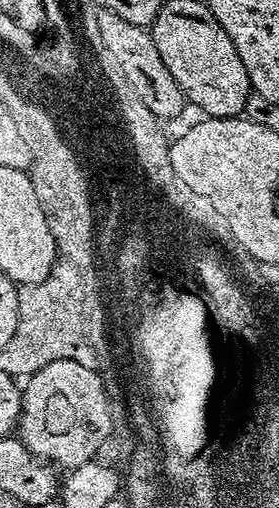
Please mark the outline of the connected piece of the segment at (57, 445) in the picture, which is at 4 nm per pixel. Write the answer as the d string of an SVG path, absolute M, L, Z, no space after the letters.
M53 361L53 365L45 365L45 369L41 369L36 375L30 376L26 380L25 386L22 388L21 394L23 397L23 408L19 414L19 421L17 424L18 438L22 439L23 444L31 451L36 459L46 461L48 464L54 465L56 468L70 469L73 467L80 467L86 463L92 462L96 458L98 450L101 446L101 441L109 435L110 429L110 403L109 392L103 388L103 379L91 367L86 367L86 362L83 361Z

